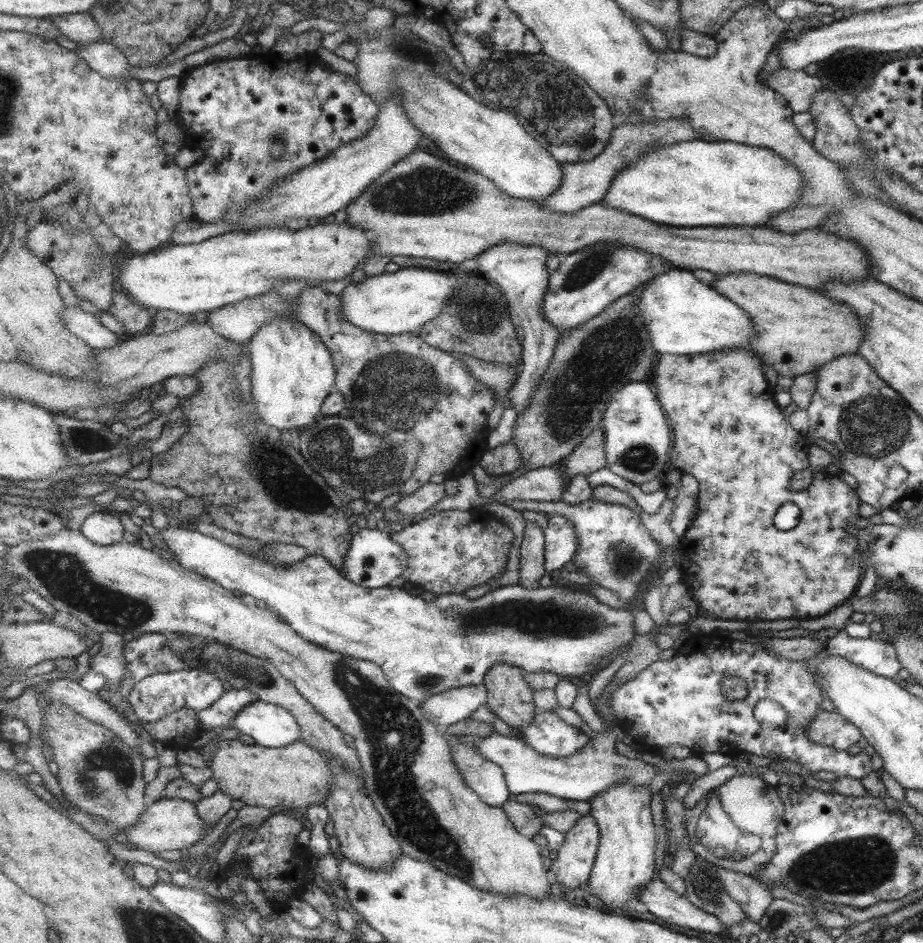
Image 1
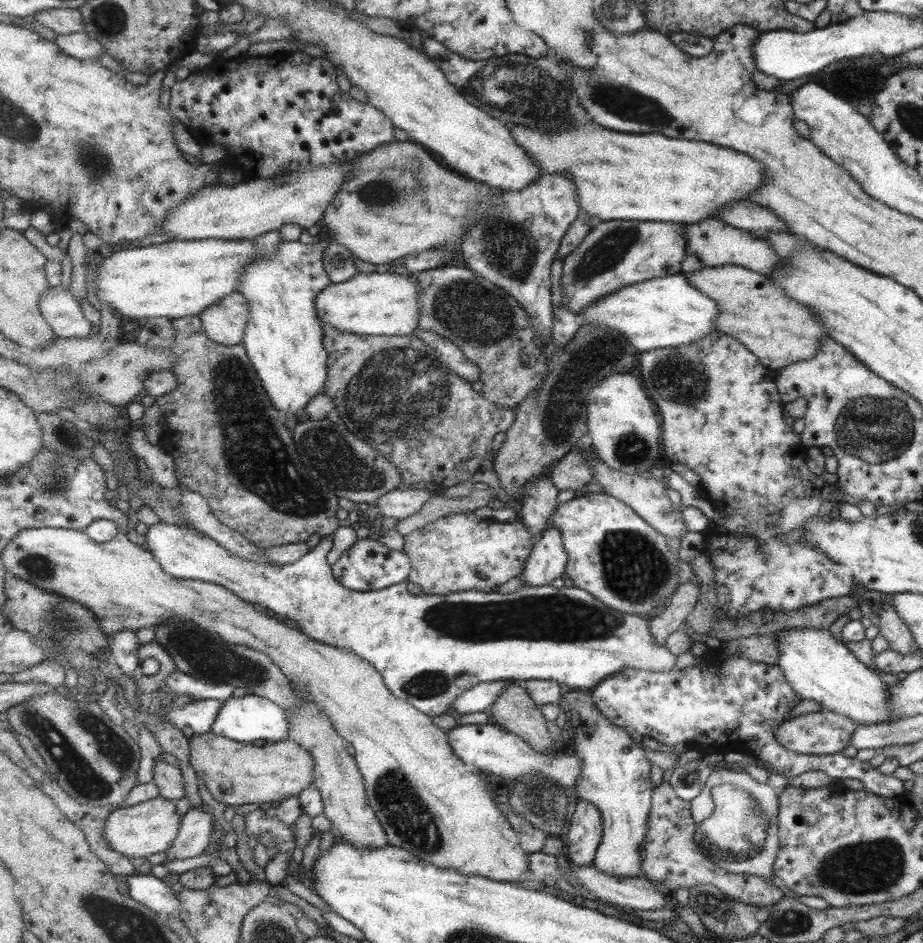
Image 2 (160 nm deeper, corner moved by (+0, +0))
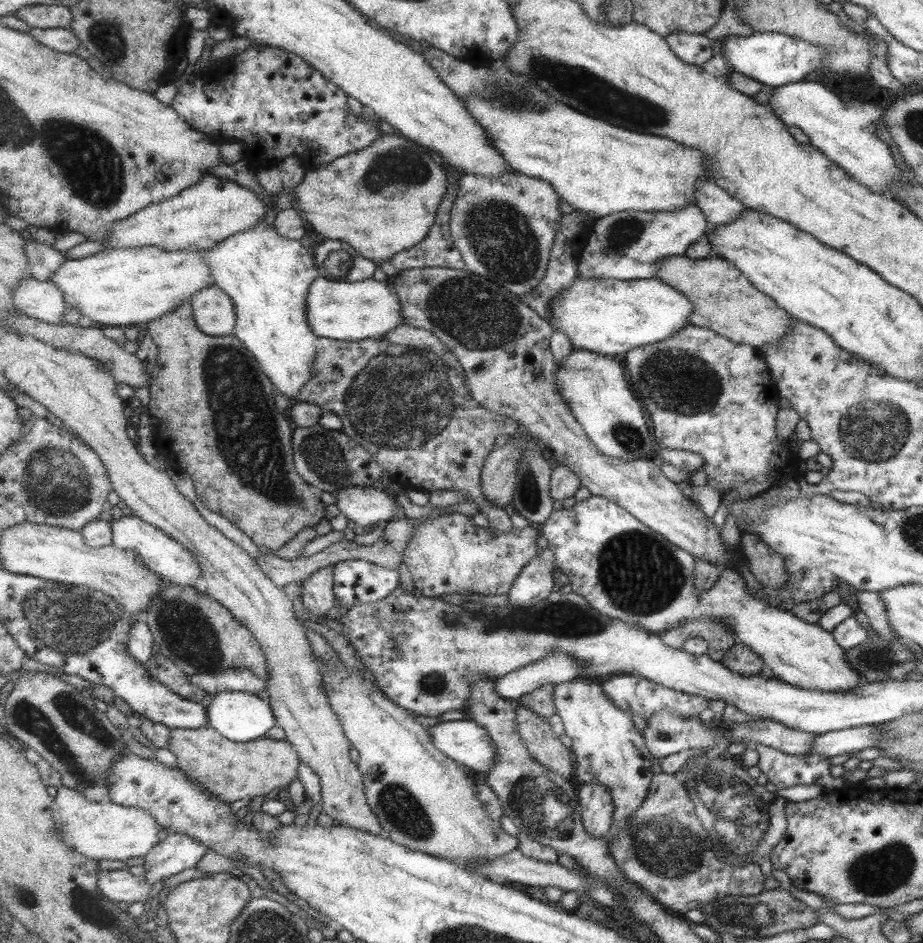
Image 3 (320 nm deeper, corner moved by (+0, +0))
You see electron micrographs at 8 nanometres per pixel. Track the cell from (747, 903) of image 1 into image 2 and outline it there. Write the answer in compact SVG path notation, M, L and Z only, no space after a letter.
M664 779L658 786L653 787L652 812L648 814L649 830L641 843L641 877L653 882L653 885L663 889L665 893L674 895L675 891L685 888L691 891L693 887L712 887L718 892L725 893L736 901L757 906L775 905L786 892L776 884L765 884L765 880L751 874L733 874L719 868L705 857L699 846L693 842L696 830L689 802L677 798L671 785Z

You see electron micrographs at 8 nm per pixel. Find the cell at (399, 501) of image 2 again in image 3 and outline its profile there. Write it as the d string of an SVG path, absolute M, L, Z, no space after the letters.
M372 487L342 488L336 493L336 506L351 522L366 529L383 520L391 521L397 508L396 495Z

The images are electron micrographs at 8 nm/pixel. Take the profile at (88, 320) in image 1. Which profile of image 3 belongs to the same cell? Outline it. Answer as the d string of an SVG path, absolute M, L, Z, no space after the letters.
M29 277L20 280L12 295L16 308L22 314L51 324L67 324L63 321L63 314L68 305L65 302L63 291L54 282Z

